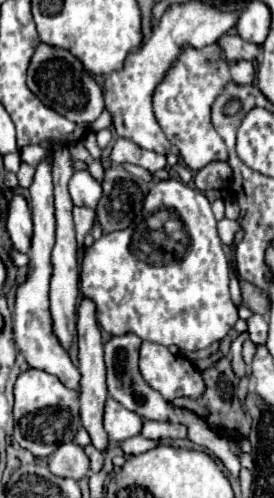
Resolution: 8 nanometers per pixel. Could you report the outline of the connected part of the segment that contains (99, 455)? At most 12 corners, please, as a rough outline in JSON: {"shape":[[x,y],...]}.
{"shape":[[92,444],[84,448],[90,458],[90,470],[96,474],[102,470],[104,452]]}

